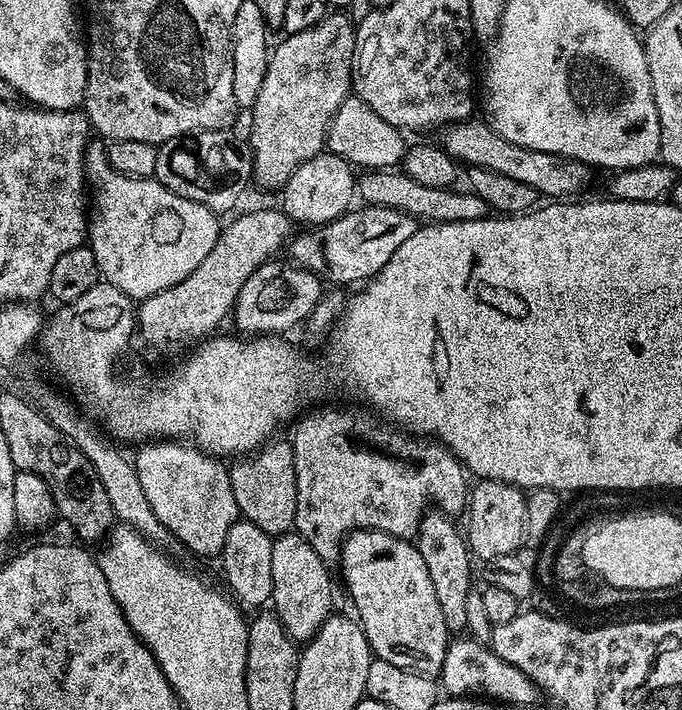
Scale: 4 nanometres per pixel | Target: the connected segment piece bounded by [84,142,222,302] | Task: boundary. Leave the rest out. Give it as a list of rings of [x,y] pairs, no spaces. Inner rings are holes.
[[[89,143],[84,150],[84,174],[90,189],[90,219],[86,240],[98,262],[101,277],[132,297],[133,301],[139,302],[194,274],[194,270],[198,270],[198,265],[202,263],[202,258],[206,258],[206,254],[214,250],[214,242],[218,242],[222,224],[221,221],[216,221],[219,220],[217,213],[198,202],[166,190],[166,186],[162,186],[154,178],[115,172],[108,161],[105,145],[100,144]]]

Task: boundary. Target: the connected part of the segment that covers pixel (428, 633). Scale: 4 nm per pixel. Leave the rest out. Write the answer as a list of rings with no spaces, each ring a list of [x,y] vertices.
[[[375,530],[349,532],[340,549],[338,568],[344,571],[348,596],[356,607],[355,615],[366,634],[368,645],[372,647],[373,657],[394,662],[394,666],[402,666],[412,672],[422,672],[425,676],[439,674],[442,662],[446,662],[450,633],[438,606],[438,594],[434,594],[434,582],[430,582],[430,570],[426,570],[426,562],[422,562],[422,554],[418,554],[415,543]]]

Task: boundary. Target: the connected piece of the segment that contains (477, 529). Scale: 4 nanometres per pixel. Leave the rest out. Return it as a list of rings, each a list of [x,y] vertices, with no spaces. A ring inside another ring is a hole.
[[[480,480],[471,485],[466,509],[466,539],[471,555],[477,561],[487,562],[502,558],[502,554],[516,552],[523,545],[526,522],[524,497],[525,493],[521,489],[501,480]]]

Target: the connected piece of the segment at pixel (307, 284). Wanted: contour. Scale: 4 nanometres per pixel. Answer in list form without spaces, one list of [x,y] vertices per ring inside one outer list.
[[[280,259],[267,260],[258,266],[258,270],[254,270],[254,274],[250,274],[250,278],[246,278],[234,309],[237,333],[258,336],[288,334],[295,324],[300,324],[303,320],[305,323],[311,317],[313,309],[325,295],[324,288],[320,285],[321,277],[311,268],[301,268],[295,262]]]

